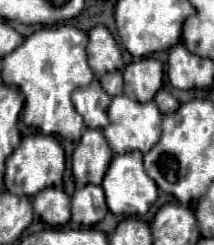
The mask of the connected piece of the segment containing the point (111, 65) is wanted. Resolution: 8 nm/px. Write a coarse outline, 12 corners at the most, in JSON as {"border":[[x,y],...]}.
{"border":[[104,25],[88,31],[96,75],[122,69],[122,53]]}

